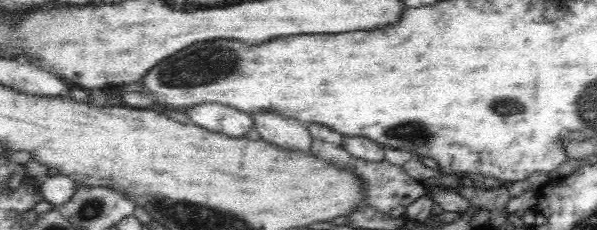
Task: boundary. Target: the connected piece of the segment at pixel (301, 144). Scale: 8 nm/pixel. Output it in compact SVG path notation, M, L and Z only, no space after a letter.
M256 113L252 115L254 128L262 140L278 145L286 151L302 151L308 153L312 147L312 136L307 124L284 117L279 113Z

